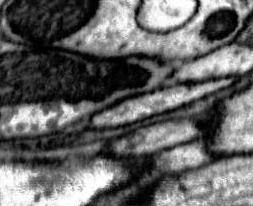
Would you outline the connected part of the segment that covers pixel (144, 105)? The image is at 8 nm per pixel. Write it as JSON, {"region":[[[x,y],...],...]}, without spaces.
{"region":[[[223,77],[223,79],[209,79],[209,81],[195,81],[195,83],[177,83],[177,85],[165,85],[163,89],[157,89],[155,93],[143,93],[143,97],[129,97],[127,101],[121,101],[119,105],[115,105],[115,109],[105,109],[103,113],[97,113],[95,117],[91,117],[89,127],[93,129],[105,129],[105,127],[121,127],[121,125],[131,125],[135,121],[143,121],[147,117],[159,115],[159,113],[167,113],[179,107],[185,107],[193,101],[199,101],[211,93],[217,93],[221,89],[231,87],[233,83],[237,83],[237,77]]]}

